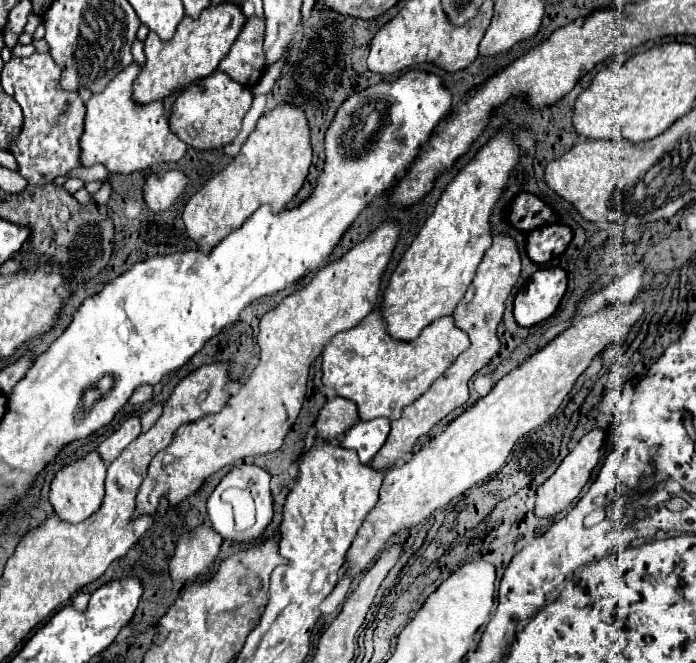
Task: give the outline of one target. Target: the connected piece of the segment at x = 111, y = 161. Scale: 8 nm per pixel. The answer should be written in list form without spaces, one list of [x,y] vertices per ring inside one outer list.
[[[127,66],[107,84],[107,88],[103,88],[103,92],[97,92],[87,100],[85,128],[79,138],[81,166],[103,164],[109,174],[131,174],[153,164],[179,162],[183,158],[187,144],[169,130],[163,104],[151,102],[141,106],[131,100],[131,84],[139,72],[141,66]]]

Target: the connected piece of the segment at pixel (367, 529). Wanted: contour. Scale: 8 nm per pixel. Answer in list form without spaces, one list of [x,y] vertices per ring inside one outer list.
[[[635,298],[631,302],[613,302],[613,304],[607,304],[601,310],[581,318],[579,322],[569,326],[565,332],[561,332],[557,338],[553,338],[545,348],[541,348],[531,358],[527,358],[521,366],[517,366],[515,370],[505,374],[483,400],[475,402],[473,406],[467,408],[467,412],[457,416],[447,426],[447,430],[441,436],[437,436],[433,446],[417,450],[407,464],[393,466],[391,470],[387,470],[385,478],[383,478],[383,484],[381,484],[381,490],[379,490],[379,500],[377,500],[375,508],[365,516],[365,520],[363,520],[363,524],[361,524],[361,528],[359,528],[351,548],[349,548],[349,554],[347,554],[347,572],[351,576],[361,574],[379,556],[379,552],[387,546],[387,542],[399,530],[407,530],[407,528],[417,526],[421,520],[429,518],[433,510],[449,504],[453,498],[461,496],[467,488],[475,486],[477,482],[497,474],[499,468],[505,464],[513,444],[525,432],[531,432],[533,428],[537,428],[537,426],[547,422],[547,418],[561,406],[563,398],[571,392],[575,380],[581,376],[581,372],[589,366],[589,362],[599,352],[603,352],[607,346],[625,342],[629,330],[641,318],[643,310],[645,310],[643,300]]]

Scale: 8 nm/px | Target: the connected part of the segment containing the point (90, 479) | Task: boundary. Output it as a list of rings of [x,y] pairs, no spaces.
[[[91,452],[87,454],[85,458],[61,468],[53,482],[51,482],[51,494],[49,494],[49,500],[55,508],[55,514],[63,520],[63,522],[69,522],[69,524],[79,524],[83,522],[85,518],[89,518],[99,506],[101,506],[101,500],[103,500],[103,484],[105,484],[105,472],[107,472],[107,466],[105,462],[99,458],[97,452]]]

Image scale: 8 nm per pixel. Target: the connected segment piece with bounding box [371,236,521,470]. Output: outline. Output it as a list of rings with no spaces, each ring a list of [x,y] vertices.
[[[495,236],[491,248],[487,250],[483,262],[477,268],[475,280],[469,284],[463,300],[457,304],[457,308],[453,312],[455,326],[469,334],[471,342],[469,348],[451,364],[446,372],[443,372],[443,376],[439,376],[431,384],[431,388],[423,396],[419,396],[413,404],[403,408],[403,414],[399,420],[391,422],[391,432],[387,436],[387,442],[383,444],[383,448],[377,452],[377,456],[371,462],[373,470],[385,470],[385,468],[393,466],[403,454],[409,454],[413,450],[415,442],[421,436],[425,436],[439,420],[443,420],[447,414],[461,408],[469,400],[467,384],[475,373],[489,364],[501,346],[499,338],[497,338],[497,326],[503,318],[505,300],[511,294],[511,290],[519,278],[519,272],[521,272],[521,258],[519,258],[515,240],[507,238],[507,236]]]

